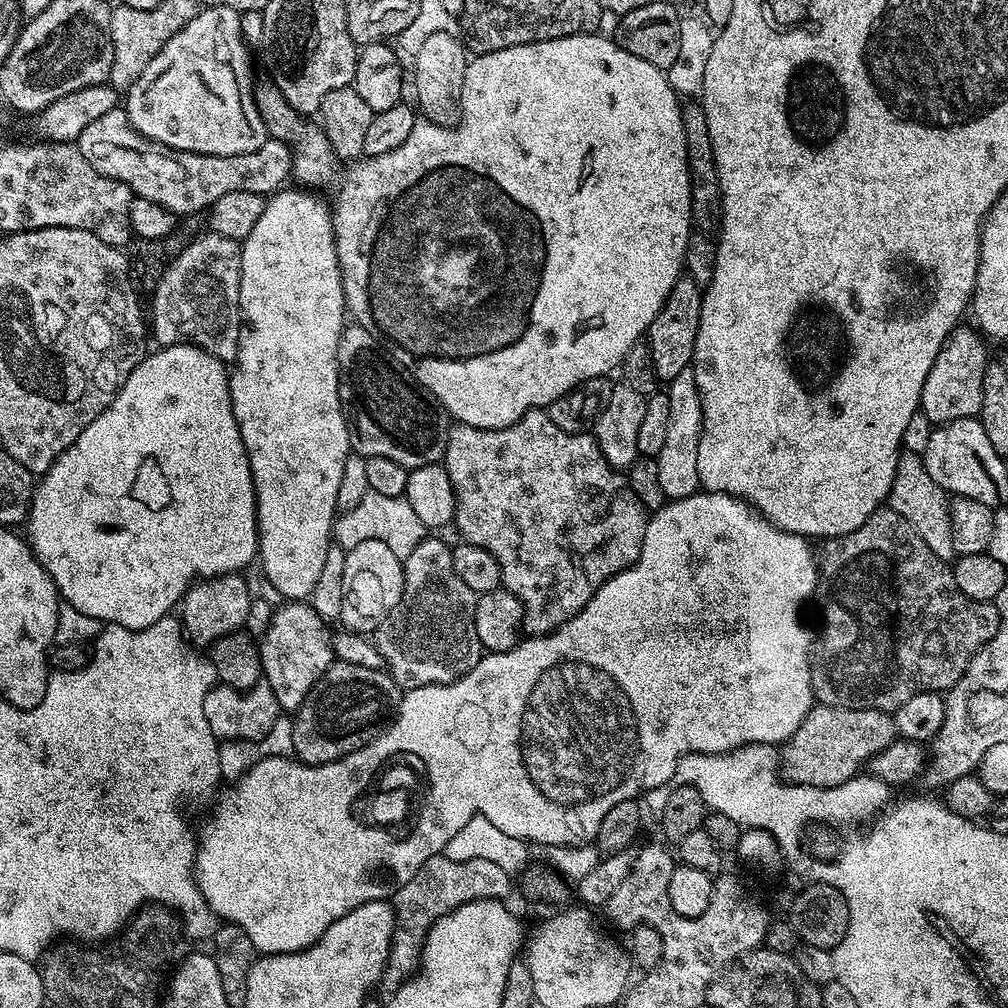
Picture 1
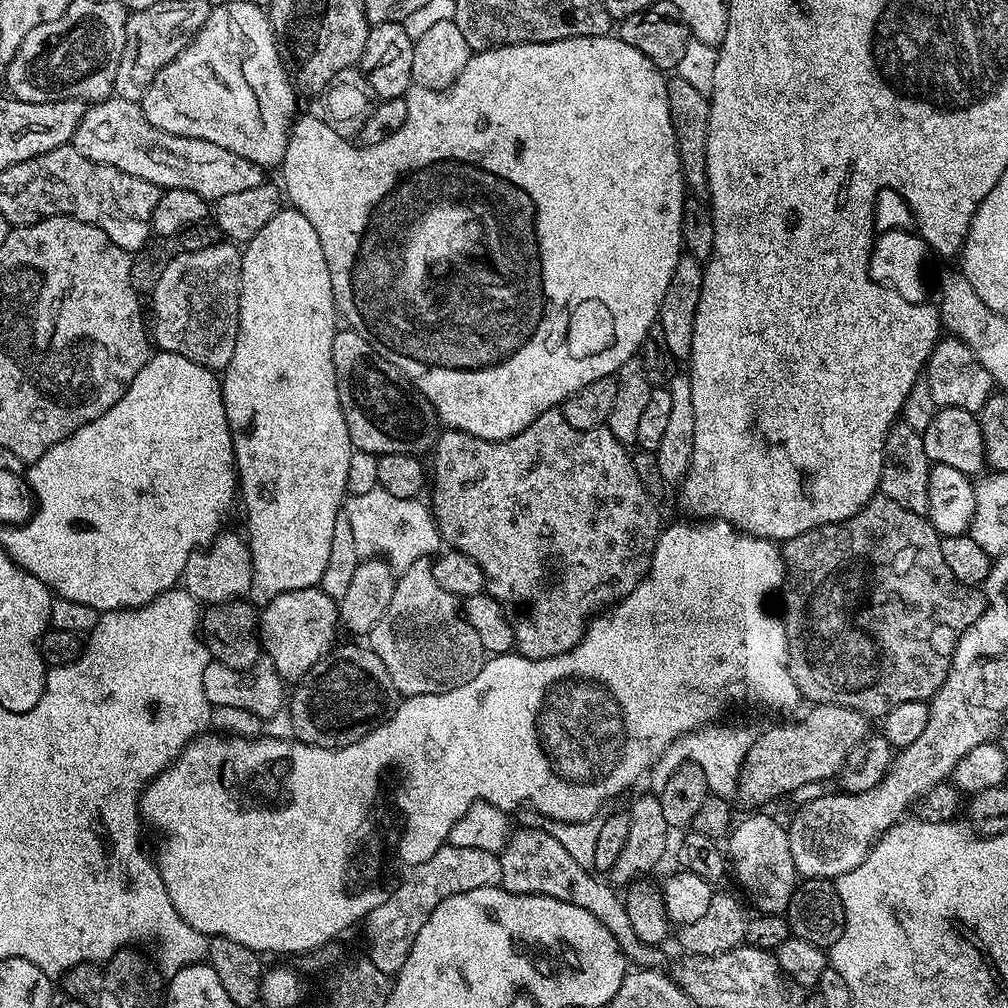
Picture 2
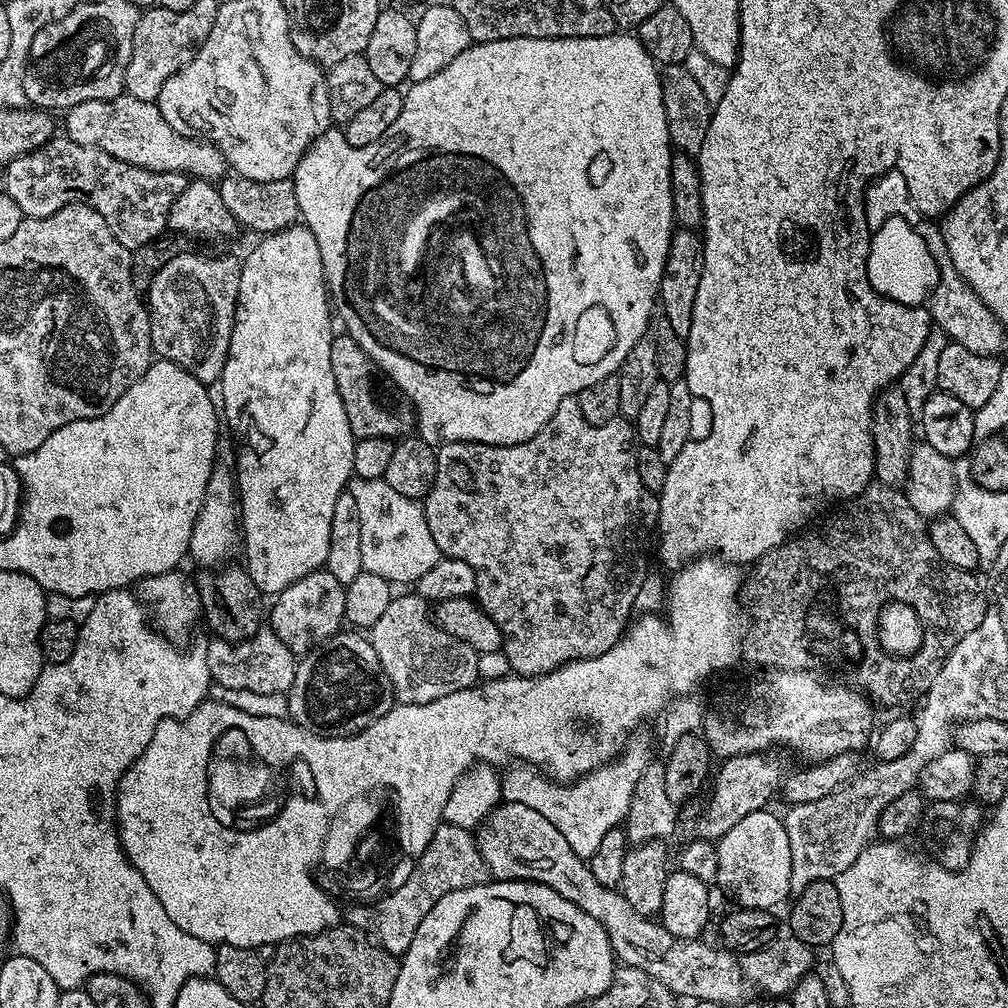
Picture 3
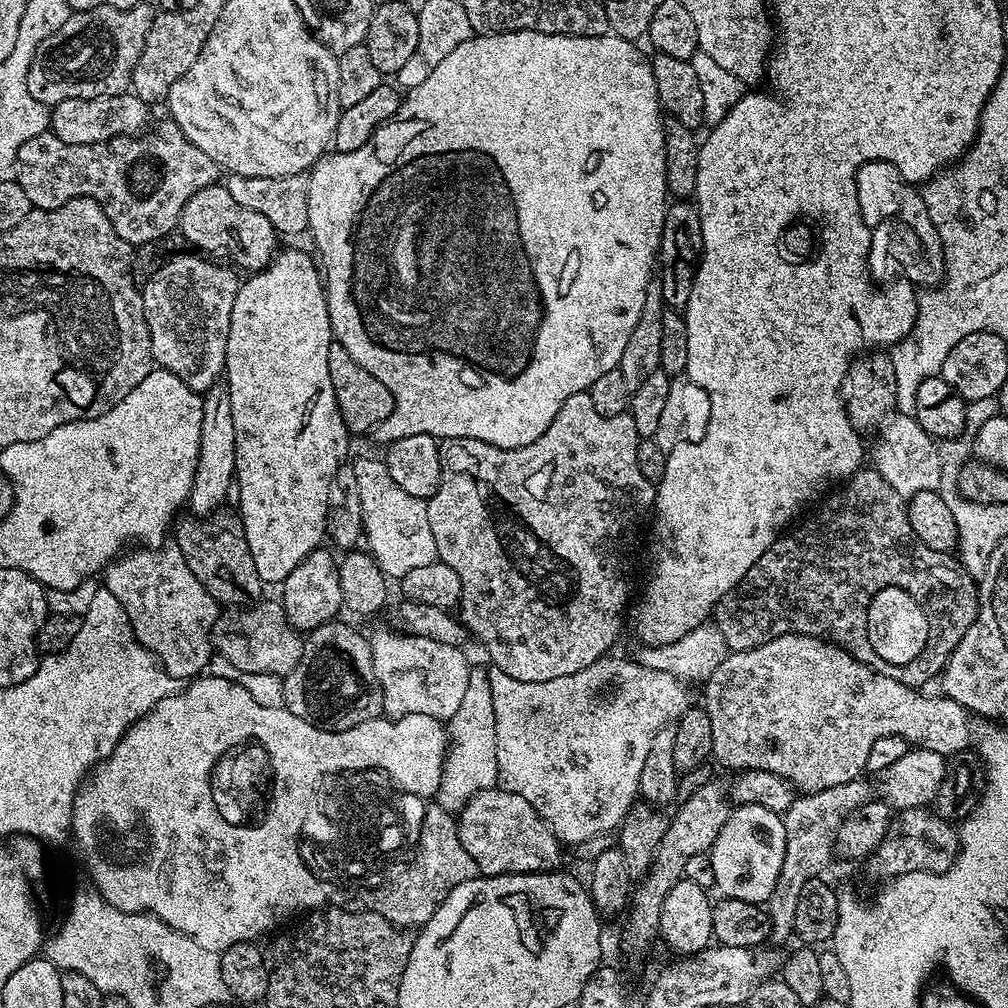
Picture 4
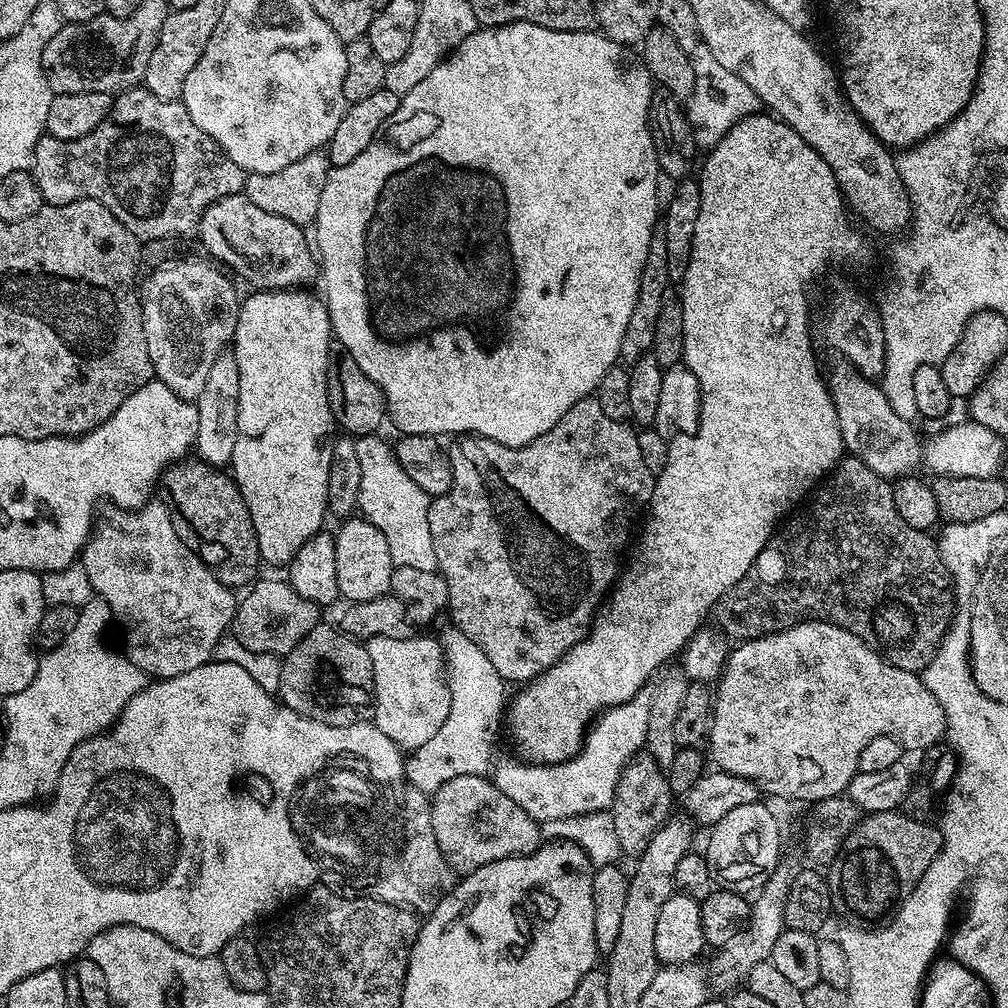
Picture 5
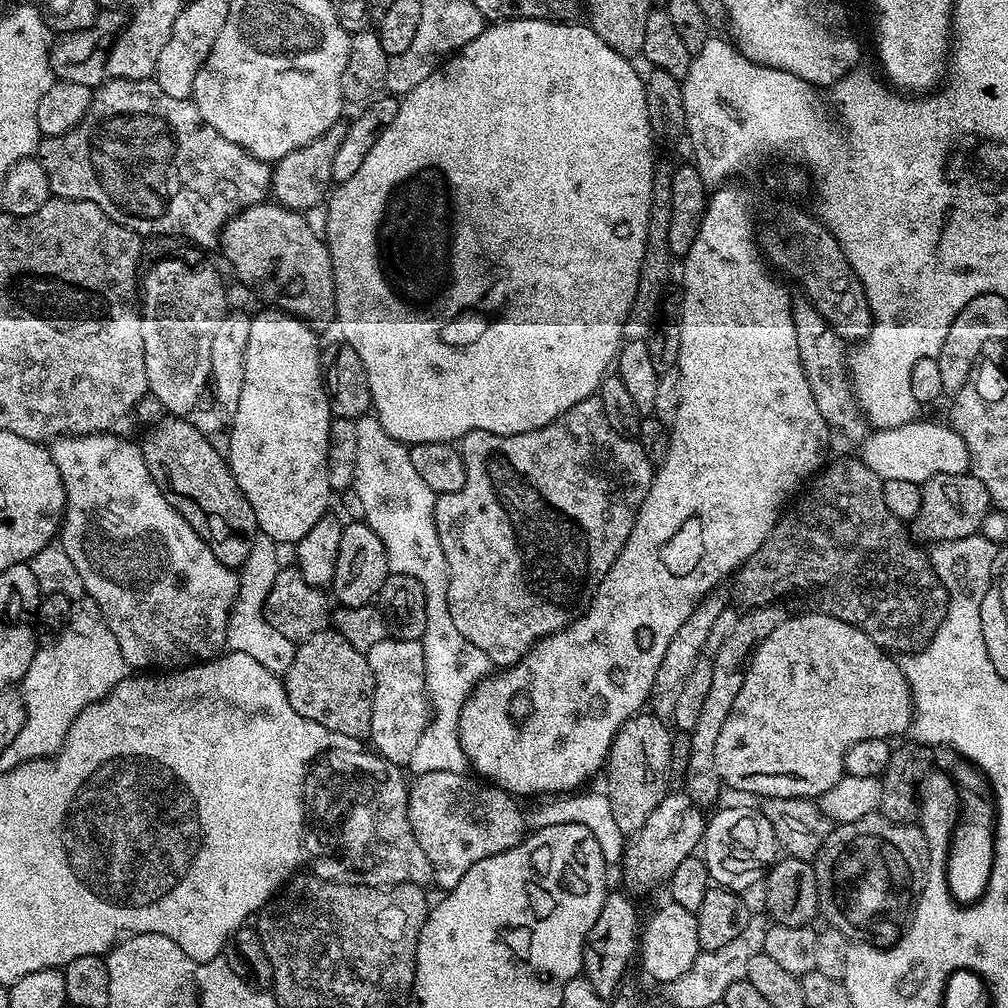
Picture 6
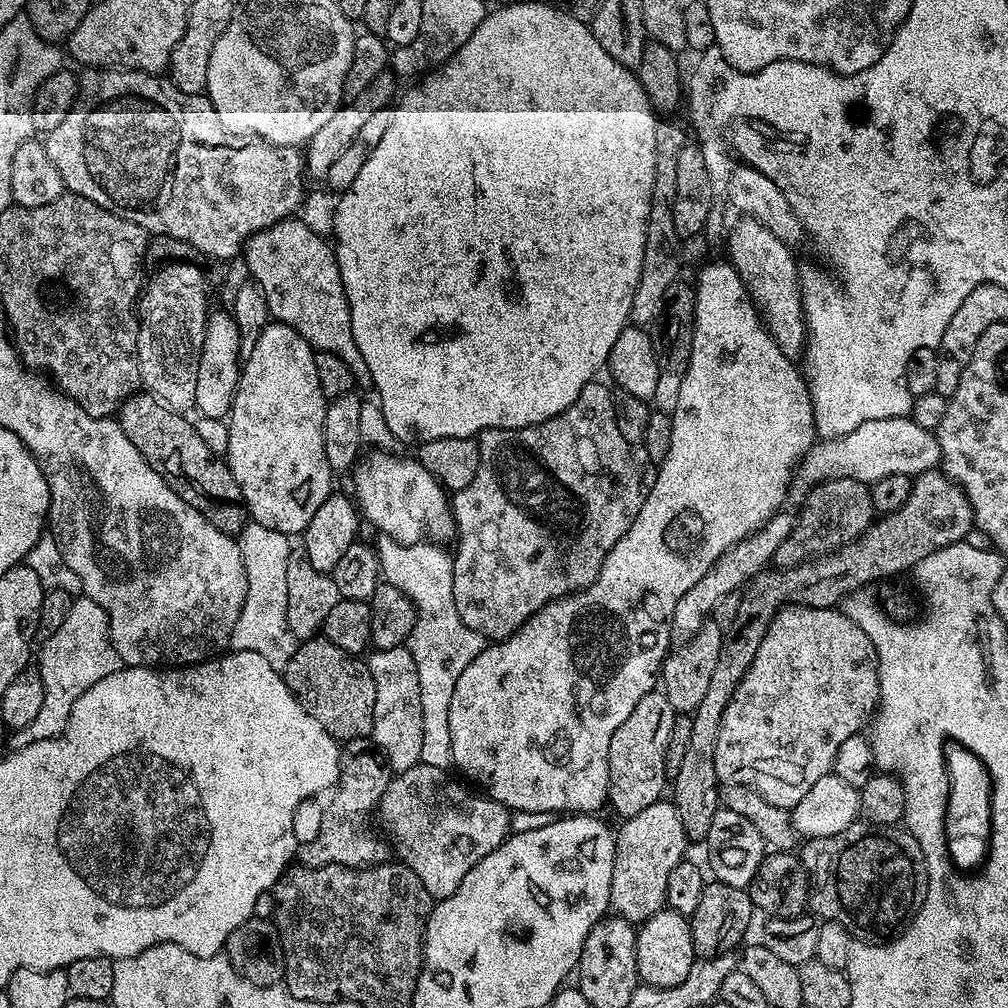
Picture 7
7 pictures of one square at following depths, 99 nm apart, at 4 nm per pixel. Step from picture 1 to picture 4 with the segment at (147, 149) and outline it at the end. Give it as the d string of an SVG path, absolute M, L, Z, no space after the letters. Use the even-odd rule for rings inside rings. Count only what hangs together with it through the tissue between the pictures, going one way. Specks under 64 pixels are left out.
M134 94L99 96L98 98L66 98L50 108L50 131L67 144L105 144L115 136L135 136L148 124L149 105Z

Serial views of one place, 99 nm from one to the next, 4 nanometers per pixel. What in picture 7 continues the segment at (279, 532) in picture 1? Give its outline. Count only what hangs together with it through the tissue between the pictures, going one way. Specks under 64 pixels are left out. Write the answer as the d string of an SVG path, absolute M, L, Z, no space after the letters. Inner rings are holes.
M270 322L258 334L254 350L246 354L240 370L236 393L233 396L232 411L226 417L228 426L228 451L226 463L242 490L244 507L249 517L270 530L289 534L303 533L314 518L318 506L333 495L332 467L326 462L326 450L322 446L322 422L326 401L322 386L318 386L318 369L314 366L316 352L312 345L290 326Z

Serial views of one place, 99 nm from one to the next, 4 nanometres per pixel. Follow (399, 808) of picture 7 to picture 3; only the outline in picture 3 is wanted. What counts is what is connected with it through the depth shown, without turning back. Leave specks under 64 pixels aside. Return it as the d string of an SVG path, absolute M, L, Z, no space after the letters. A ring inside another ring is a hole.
M501 802L496 805L492 813L480 824L474 832L476 845L486 862L489 873L497 880L529 880L542 886L550 886L550 890L558 890L562 898L568 902L574 902L578 910L590 914L594 922L606 930L606 934L612 943L612 955L623 967L643 970L650 974L650 978L658 978L662 986L666 986L672 991L673 996L683 998L685 996L689 1002L705 1000L706 1002L718 1002L721 1006L736 1004L740 999L743 1001L750 991L750 985L744 978L744 971L740 969L740 961L729 949L723 946L715 948L712 944L703 944L703 939L697 938L674 938L670 930L666 930L659 919L651 916L638 914L630 902L616 888L607 888L590 874L587 859L578 854L570 847L570 842L562 838L562 833L558 831L558 826L554 822L542 818L538 810L530 806L522 806L522 802Z

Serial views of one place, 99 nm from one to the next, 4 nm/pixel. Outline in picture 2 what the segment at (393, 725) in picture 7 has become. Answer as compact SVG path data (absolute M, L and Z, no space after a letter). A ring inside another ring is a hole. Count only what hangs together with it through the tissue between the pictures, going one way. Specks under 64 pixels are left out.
M428 560L414 562L414 566L396 576L390 606L367 633L366 644L382 658L390 682L404 698L466 686L470 678L478 678L478 670L482 670L486 659L482 638L465 618L461 601L434 582Z

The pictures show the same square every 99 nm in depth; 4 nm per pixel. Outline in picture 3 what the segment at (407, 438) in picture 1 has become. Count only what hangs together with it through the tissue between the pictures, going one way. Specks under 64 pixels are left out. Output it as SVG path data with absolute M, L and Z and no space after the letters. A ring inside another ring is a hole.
M347 334L333 335L330 342L330 367L334 369L334 382L338 386L338 394L342 398L342 406L346 410L353 436L361 440L387 440L403 437L407 433L404 431L413 427L412 404L400 387L372 361L370 354L366 354L366 350L362 350L362 346L354 342L354 338Z

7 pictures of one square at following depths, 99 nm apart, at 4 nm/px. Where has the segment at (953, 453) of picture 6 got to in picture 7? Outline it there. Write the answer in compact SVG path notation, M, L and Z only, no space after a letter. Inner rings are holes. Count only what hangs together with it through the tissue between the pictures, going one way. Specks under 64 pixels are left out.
M899 416L862 422L862 426L858 426L858 430L850 430L850 434L829 436L813 444L795 469L790 485L791 495L803 498L817 484L834 478L854 478L870 486L878 482L878 478L886 478L890 474L906 474L915 478L919 472L936 468L940 462L940 447L936 437L912 419Z

